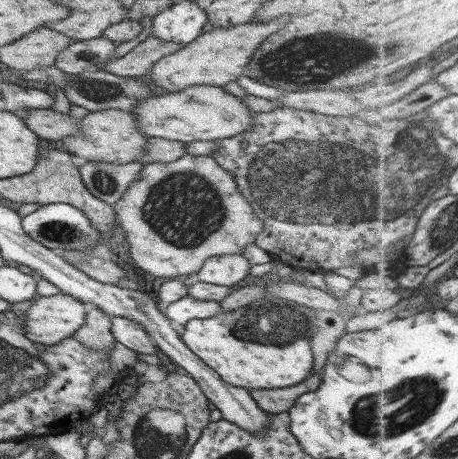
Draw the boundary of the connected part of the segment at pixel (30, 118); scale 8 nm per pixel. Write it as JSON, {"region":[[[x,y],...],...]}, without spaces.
{"region":[[[29,109],[25,116],[20,117],[23,124],[39,138],[49,140],[61,140],[65,135],[71,135],[77,131],[79,119],[69,116],[67,112],[47,109]]]}

